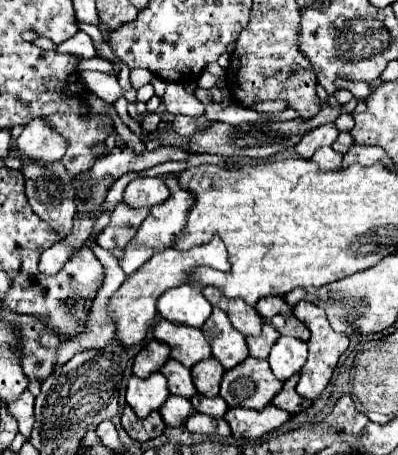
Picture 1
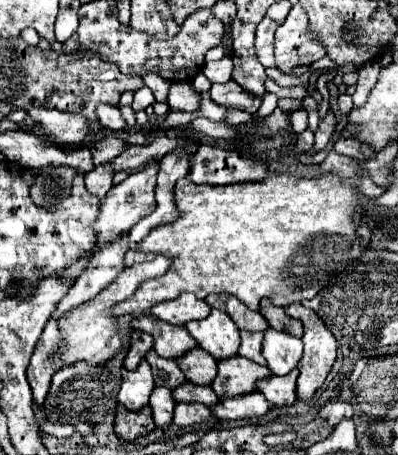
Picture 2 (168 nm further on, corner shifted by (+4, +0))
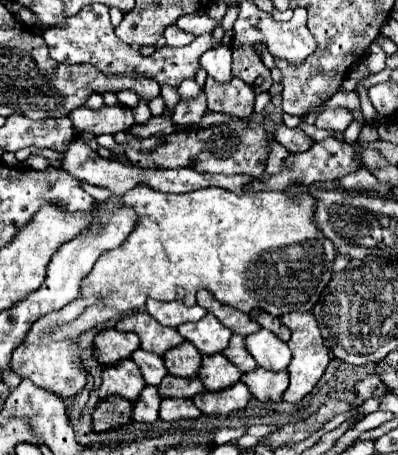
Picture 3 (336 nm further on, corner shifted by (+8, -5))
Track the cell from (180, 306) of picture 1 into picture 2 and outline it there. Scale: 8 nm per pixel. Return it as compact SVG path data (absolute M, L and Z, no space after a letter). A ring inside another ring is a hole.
M180 293L178 299L162 301L152 307L152 315L170 323L170 325L186 325L194 319L204 319L210 315L210 307L206 301L196 299L192 293Z

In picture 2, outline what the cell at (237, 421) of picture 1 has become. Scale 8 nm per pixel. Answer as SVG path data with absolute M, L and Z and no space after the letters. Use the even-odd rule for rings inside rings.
M260 391L232 397L232 399L220 399L214 407L212 413L222 419L222 421L240 421L240 419L252 419L252 417L262 417L272 409L272 405L260 395Z

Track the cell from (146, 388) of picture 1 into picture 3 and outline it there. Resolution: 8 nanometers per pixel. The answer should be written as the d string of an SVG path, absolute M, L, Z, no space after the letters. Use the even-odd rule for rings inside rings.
M126 358L114 366L104 366L100 398L116 394L116 396L122 396L122 398L134 402L140 396L144 386L146 384L144 384L144 378L142 378L138 366L130 358Z

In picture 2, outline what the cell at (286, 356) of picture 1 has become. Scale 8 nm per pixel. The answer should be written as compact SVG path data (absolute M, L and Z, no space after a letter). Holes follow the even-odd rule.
M272 327L264 331L262 355L268 363L268 369L274 375L288 375L302 357L302 341L284 331L274 331Z

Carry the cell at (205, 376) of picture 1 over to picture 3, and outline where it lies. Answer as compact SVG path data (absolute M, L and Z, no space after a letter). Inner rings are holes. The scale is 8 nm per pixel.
M182 342L176 348L170 348L164 356L164 364L172 376L180 378L196 378L200 370L200 352L194 344Z

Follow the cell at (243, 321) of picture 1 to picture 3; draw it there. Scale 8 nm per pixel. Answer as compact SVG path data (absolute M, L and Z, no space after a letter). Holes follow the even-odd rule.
M200 290L196 294L196 300L202 308L206 308L210 314L214 314L226 328L230 328L234 334L240 334L240 336L248 336L248 334L254 334L256 330L260 330L260 324L254 322L248 314L228 306L228 304L222 304L218 302L208 290Z

